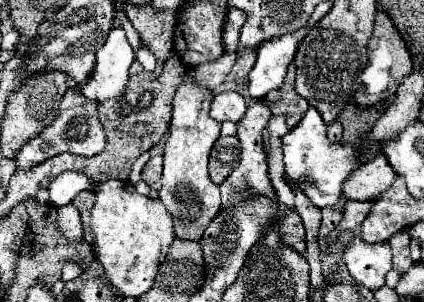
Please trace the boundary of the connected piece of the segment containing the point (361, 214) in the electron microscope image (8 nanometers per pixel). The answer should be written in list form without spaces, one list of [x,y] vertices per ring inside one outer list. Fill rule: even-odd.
[[[350,200],[350,202],[346,204],[346,208],[344,208],[344,218],[342,218],[340,226],[338,226],[334,232],[330,232],[330,238],[328,238],[326,244],[330,246],[336,236],[340,236],[340,234],[344,234],[344,232],[356,230],[356,228],[364,222],[366,214],[370,212],[370,206],[372,206],[372,202],[354,202],[354,200]]]

